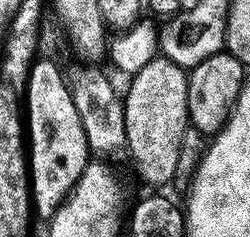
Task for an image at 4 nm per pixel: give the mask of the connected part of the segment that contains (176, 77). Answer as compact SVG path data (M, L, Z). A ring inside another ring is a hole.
M163 57L151 59L138 74L131 76L128 92L124 95L125 144L126 151L136 158L136 169L148 183L171 184L178 164L182 135L189 127L188 121L188 71L174 61Z

